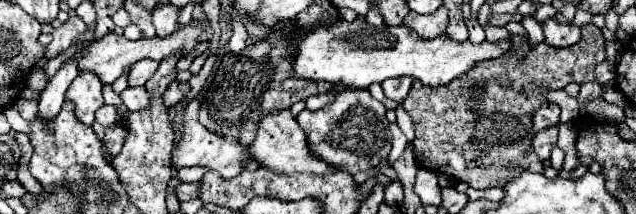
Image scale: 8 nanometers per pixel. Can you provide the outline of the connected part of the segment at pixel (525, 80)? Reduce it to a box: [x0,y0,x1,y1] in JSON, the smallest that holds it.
[402,25,606,189]

